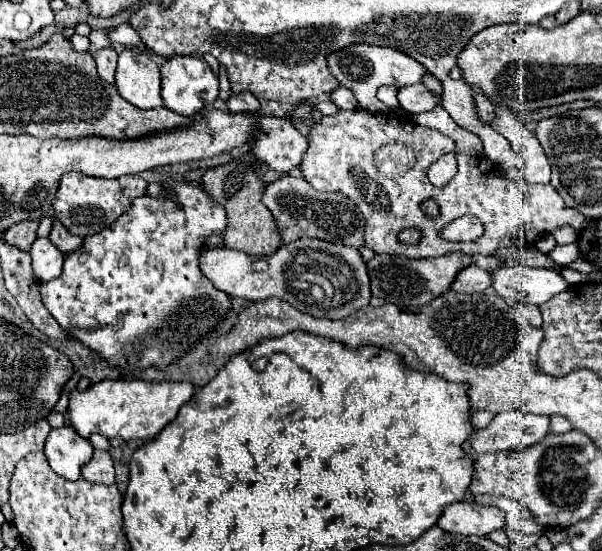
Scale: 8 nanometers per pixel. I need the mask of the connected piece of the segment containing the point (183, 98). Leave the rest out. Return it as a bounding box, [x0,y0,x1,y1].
[161,56,219,116]

